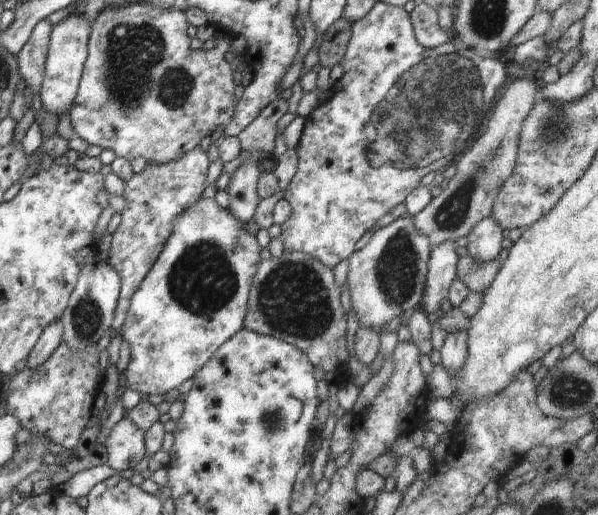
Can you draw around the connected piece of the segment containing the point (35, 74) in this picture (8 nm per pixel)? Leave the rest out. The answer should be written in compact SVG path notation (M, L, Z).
M46 19L41 20L32 29L23 49L16 55L20 80L29 87L32 97L40 94L52 29L53 25Z

